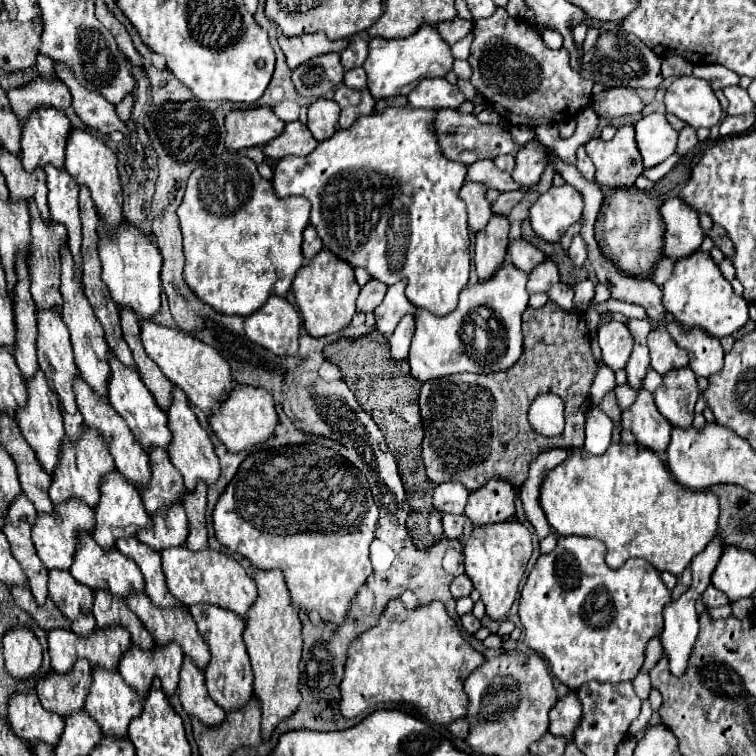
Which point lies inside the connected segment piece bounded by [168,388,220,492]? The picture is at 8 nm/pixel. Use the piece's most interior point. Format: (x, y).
(192, 452)

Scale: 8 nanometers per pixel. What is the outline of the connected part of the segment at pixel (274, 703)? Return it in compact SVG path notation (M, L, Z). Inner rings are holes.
M256 570L254 580L258 588L258 600L246 618L244 642L254 672L254 694L260 700L262 708L262 740L268 742L276 726L290 718L302 700L298 682L300 682L300 656L302 656L302 636L298 610L290 602L290 594L280 570Z

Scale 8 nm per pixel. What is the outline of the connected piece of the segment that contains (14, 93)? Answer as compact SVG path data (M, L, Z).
M38 78L22 90L10 90L8 98L16 118L20 120L20 126L24 126L26 120L30 120L30 116L42 108L54 108L60 112L72 108L70 90L60 80Z

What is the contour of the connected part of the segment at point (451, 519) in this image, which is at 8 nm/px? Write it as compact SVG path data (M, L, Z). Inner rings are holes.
M452 514L442 516L444 536L446 538L460 538L462 536L462 530L464 530L464 522L466 522L466 516L464 514L460 514L460 516L452 516Z

